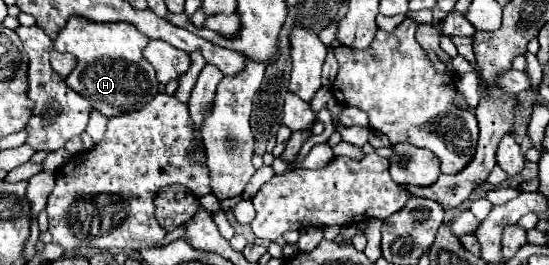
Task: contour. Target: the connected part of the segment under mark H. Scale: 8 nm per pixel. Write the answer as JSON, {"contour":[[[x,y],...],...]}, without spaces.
{"contour":[[[73,17],[67,27],[59,31],[55,49],[71,53],[77,59],[75,69],[65,79],[67,85],[89,99],[105,117],[117,117],[125,111],[135,111],[137,101],[147,101],[157,93],[159,81],[155,69],[141,55],[147,45],[147,37],[131,23],[91,23],[83,17]]]}

